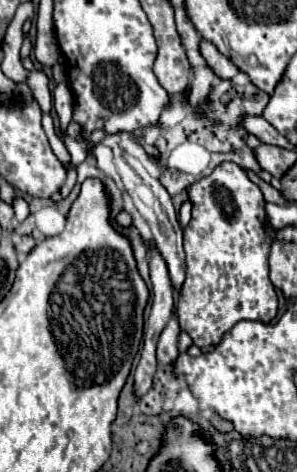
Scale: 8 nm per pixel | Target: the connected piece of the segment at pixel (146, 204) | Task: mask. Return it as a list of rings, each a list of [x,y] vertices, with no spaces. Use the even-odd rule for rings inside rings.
[[[106,135],[102,139],[102,143],[108,145],[108,147],[112,147],[112,151],[114,151],[114,163],[116,163],[116,169],[120,173],[122,185],[128,191],[128,195],[132,197],[134,205],[138,207],[140,215],[148,221],[148,225],[152,229],[152,239],[154,239],[158,251],[162,253],[162,257],[166,259],[166,265],[168,265],[168,271],[170,271],[170,279],[172,279],[172,287],[174,287],[174,291],[180,293],[180,289],[184,285],[186,261],[184,261],[184,247],[182,247],[182,227],[178,223],[178,217],[176,217],[176,211],[172,207],[170,195],[166,193],[166,189],[162,187],[162,183],[144,169],[144,165],[138,159],[134,159],[132,155],[124,153],[118,147],[118,135]]]

